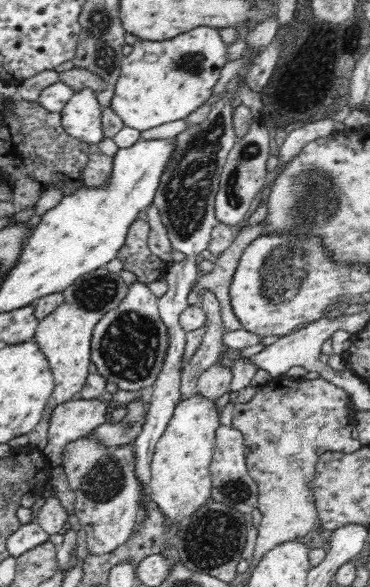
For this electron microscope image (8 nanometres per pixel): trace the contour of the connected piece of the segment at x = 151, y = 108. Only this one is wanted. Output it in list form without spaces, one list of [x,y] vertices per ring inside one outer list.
[[[208,26],[178,34],[169,40],[137,40],[132,45],[132,52],[123,59],[114,95],[110,102],[111,109],[123,119],[123,124],[142,132],[154,126],[185,119],[191,112],[212,96],[213,86],[219,78],[221,68],[226,63],[226,44],[221,31]]]

